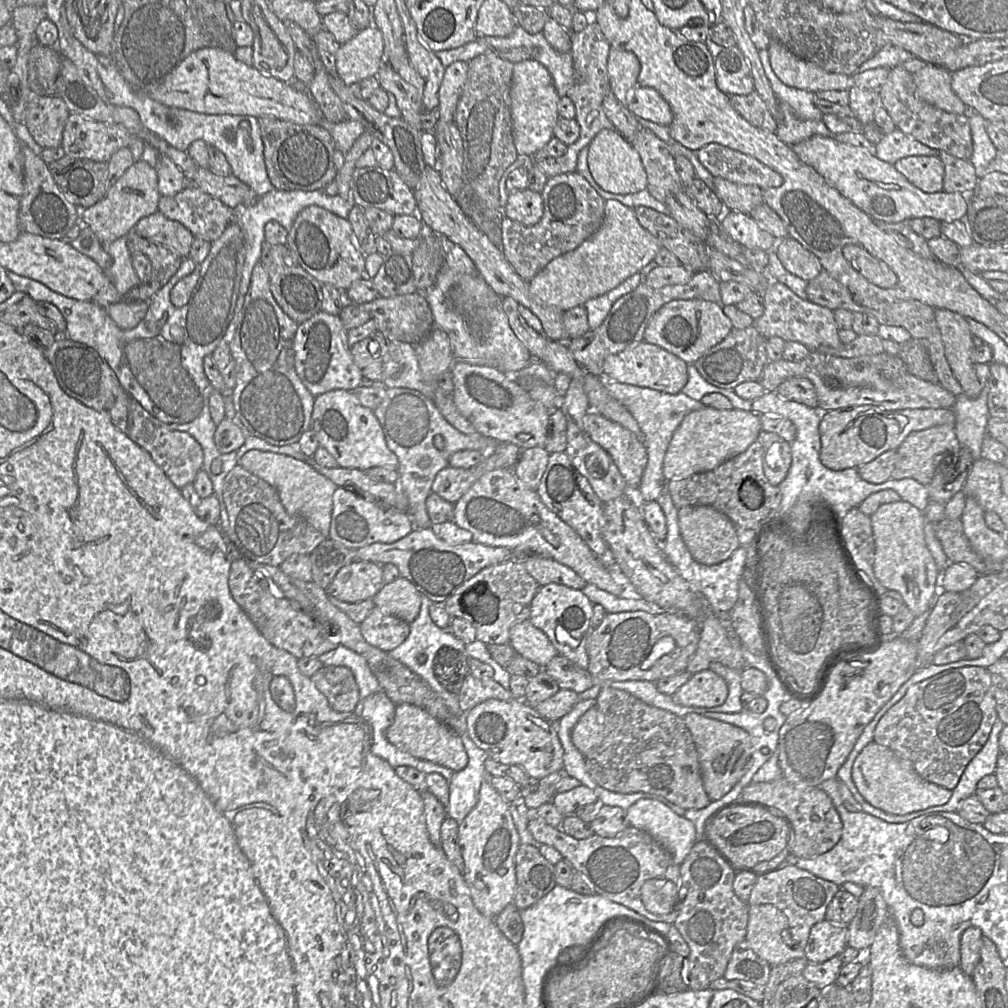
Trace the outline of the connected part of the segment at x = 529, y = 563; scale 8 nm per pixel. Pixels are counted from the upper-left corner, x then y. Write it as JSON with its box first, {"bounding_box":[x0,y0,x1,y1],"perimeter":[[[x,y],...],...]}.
{"bounding_box":[522,554,585,590],"perimeter":[[[527,554],[522,560],[527,572],[541,585],[556,583],[582,590],[585,580],[574,570],[552,558]]]}

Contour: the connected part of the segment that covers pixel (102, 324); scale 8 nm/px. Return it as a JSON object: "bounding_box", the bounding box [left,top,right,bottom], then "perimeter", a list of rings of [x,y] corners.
{"bounding_box":[7,220,245,502],"perimeter":[[[234,220],[212,243],[207,258],[199,265],[200,276],[188,303],[176,308],[170,300],[174,286],[198,266],[190,258],[183,258],[175,275],[149,300],[144,319],[130,330],[120,329],[107,309],[93,300],[81,301],[63,296],[38,281],[7,271],[16,291],[26,293],[36,302],[49,302],[59,309],[66,321],[65,335],[61,336],[97,351],[131,398],[156,419],[175,430],[187,432],[200,444],[202,469],[210,476],[213,494],[220,502],[225,477],[238,464],[238,457],[236,451],[221,453],[215,445],[217,425],[211,418],[208,400],[212,386],[204,373],[203,361],[206,356],[211,356],[243,306],[240,281],[244,262],[245,238]]]}

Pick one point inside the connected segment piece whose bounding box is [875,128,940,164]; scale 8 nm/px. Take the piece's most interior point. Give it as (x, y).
(892, 147)

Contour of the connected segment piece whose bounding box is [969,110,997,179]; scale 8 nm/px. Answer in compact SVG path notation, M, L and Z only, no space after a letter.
M970 110L973 153L969 161L973 164L980 179L997 154L997 149L987 133L987 121L976 111Z

